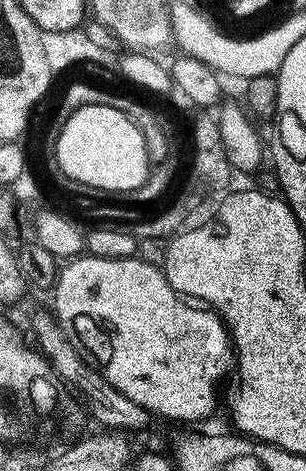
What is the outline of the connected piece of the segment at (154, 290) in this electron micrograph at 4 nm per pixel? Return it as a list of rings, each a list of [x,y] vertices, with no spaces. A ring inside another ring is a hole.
[[[83,253],[70,261],[64,262],[58,268],[58,279],[53,288],[53,296],[55,295],[53,314],[59,321],[59,328],[65,333],[65,337],[69,337],[73,349],[83,358],[84,363],[87,363],[94,371],[99,373],[109,385],[113,385],[113,389],[125,393],[125,397],[129,397],[129,401],[137,401],[137,405],[141,405],[145,410],[150,411],[152,416],[159,418],[160,415],[161,418],[172,419],[175,423],[199,421],[214,411],[217,387],[230,371],[232,374],[234,370],[234,344],[231,342],[227,327],[218,314],[208,308],[188,302],[186,298],[180,296],[178,291],[171,288],[167,276],[156,264],[154,267],[153,264],[146,263],[145,260],[139,258],[102,259],[96,255]]]

